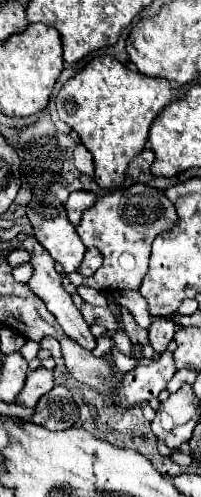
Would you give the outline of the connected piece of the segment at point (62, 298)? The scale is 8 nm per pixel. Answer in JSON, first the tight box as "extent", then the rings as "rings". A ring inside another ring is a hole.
{"extent":[17,235,95,349],"rings":[[[25,235],[25,239],[21,241],[21,247],[17,247],[17,249],[23,249],[23,251],[27,251],[27,253],[31,255],[29,263],[33,265],[33,275],[31,275],[31,279],[27,281],[27,287],[29,287],[37,297],[41,297],[41,299],[45,301],[47,309],[57,317],[59,325],[63,327],[63,331],[65,331],[71,339],[75,339],[75,341],[77,341],[79,345],[83,345],[85,349],[93,349],[93,347],[95,347],[95,337],[91,335],[89,325],[83,321],[83,315],[79,313],[79,309],[73,305],[71,295],[63,291],[63,287],[61,287],[61,275],[55,271],[55,267],[53,267],[55,261],[53,261],[51,255],[47,253],[47,249],[43,249],[33,235]]]}

